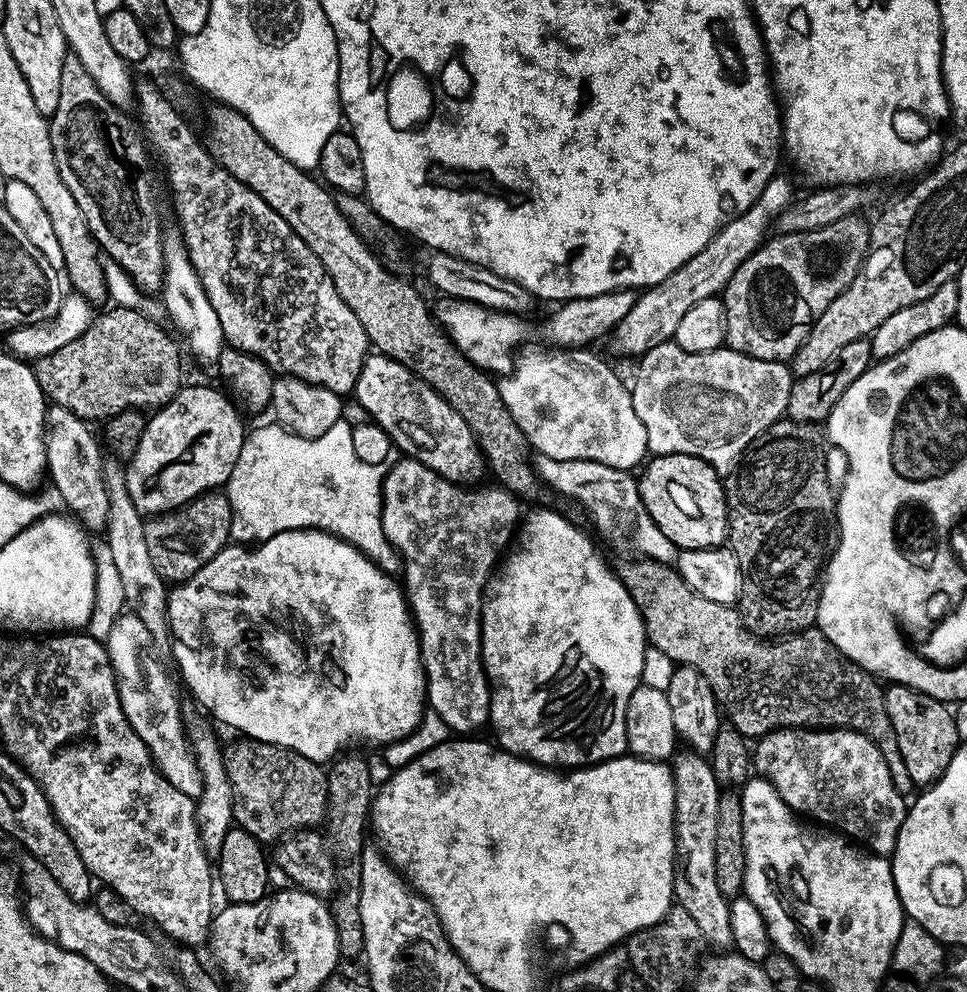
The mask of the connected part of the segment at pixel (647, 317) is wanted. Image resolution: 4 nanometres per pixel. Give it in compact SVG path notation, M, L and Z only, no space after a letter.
M783 174L773 176L771 182L758 194L758 198L740 216L735 216L731 222L720 229L710 242L690 262L678 266L670 278L658 282L650 289L641 291L636 297L634 306L630 306L630 314L618 322L614 336L620 339L620 348L628 356L639 358L645 352L654 350L654 346L666 344L672 340L674 330L678 330L678 322L682 322L686 310L702 302L702 298L720 296L724 287L734 278L734 270L759 250L769 235L770 229L775 225L776 219L793 203L792 184Z

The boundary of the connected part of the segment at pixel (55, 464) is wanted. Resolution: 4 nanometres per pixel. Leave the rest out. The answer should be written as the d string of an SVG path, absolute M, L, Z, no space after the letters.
M52 404L46 412L46 450L48 451L48 471L51 487L58 490L58 494L62 494L64 499L64 508L75 519L83 522L89 529L100 528L107 529L108 515L110 514L110 498L106 490L106 482L104 481L104 465L102 463L102 455L100 456L100 448L96 445L96 436L91 432L89 421L83 420L78 414L74 414L70 410L66 410L62 406Z

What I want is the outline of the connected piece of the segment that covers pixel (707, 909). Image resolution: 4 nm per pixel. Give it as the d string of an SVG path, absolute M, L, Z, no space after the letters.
M691 750L677 751L670 761L672 777L674 778L674 794L676 795L676 877L672 880L672 894L675 903L685 908L698 922L698 930L702 930L705 941L712 944L713 949L728 950L732 948L730 934L730 900L719 892L717 884L716 843L722 839L720 832L720 794L722 787L715 780L711 763L701 753Z

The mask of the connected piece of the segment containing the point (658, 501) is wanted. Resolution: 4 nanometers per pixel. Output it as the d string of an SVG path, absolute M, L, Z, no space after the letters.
M690 454L652 456L643 468L644 473L638 476L642 502L650 518L654 518L658 530L670 538L676 549L716 550L721 547L720 543L723 545L727 541L728 503L724 497L725 481L715 468L711 468L702 458Z

